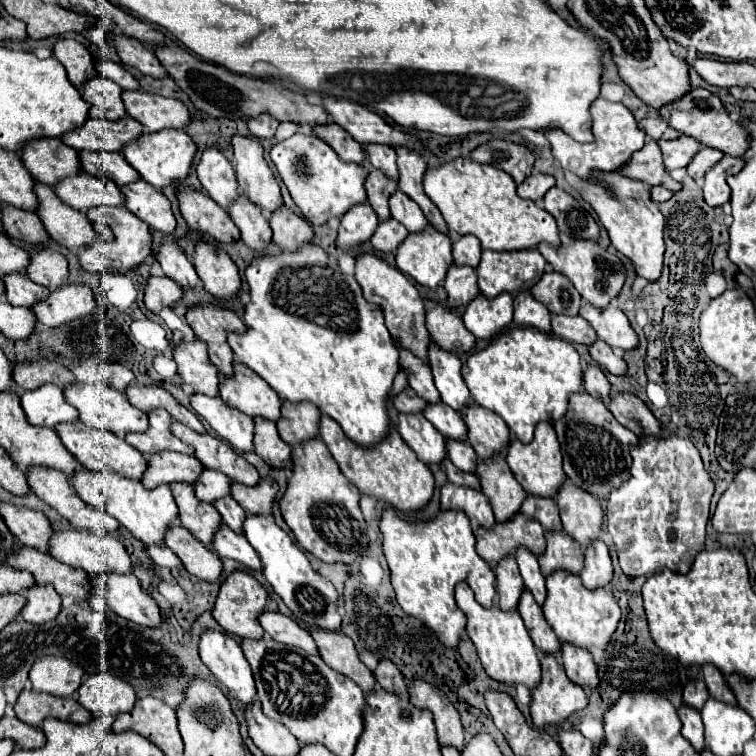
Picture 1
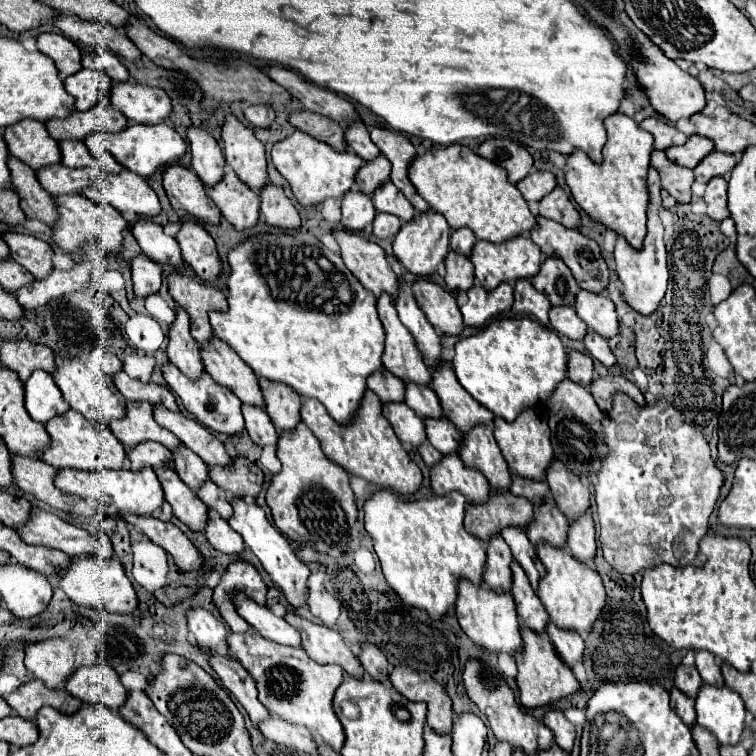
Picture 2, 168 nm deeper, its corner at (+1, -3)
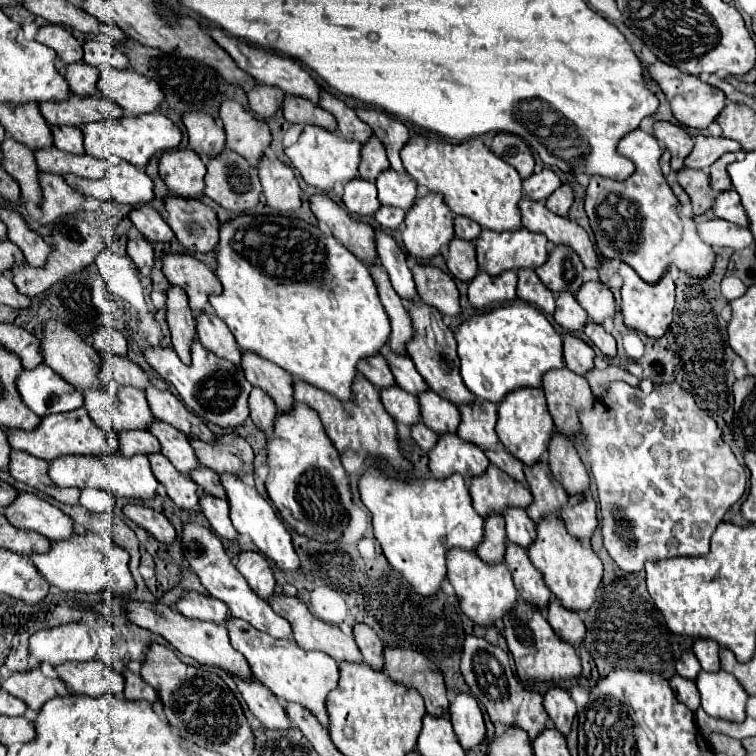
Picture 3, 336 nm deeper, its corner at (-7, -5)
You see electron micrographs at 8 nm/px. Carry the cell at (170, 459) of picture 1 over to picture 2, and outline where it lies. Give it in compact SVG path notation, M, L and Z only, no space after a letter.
M142 442L142 444L138 444L138 448L128 450L128 458L130 458L130 468L134 472L140 472L146 466L164 468L164 466L170 466L170 462L172 462L170 450L164 448L158 442Z

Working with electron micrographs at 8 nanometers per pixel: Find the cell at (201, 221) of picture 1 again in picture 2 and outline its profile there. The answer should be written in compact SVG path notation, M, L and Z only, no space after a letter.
M178 164L170 166L164 172L164 190L174 208L182 208L186 214L194 216L204 224L220 224L222 214L208 198L200 178Z

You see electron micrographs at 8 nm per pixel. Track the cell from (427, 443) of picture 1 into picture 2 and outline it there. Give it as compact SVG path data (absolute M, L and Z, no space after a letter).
M384 404L384 416L392 424L392 428L402 444L418 448L424 442L428 442L424 420L414 416L414 412L410 412L410 408L406 408L406 404Z

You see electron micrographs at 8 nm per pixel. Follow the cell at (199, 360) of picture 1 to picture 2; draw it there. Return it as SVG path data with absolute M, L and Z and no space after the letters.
M178 308L176 312L176 320L174 326L168 334L168 360L190 380L198 380L204 372L204 362L200 356L200 346L196 344L196 340L190 336L190 320L188 314Z

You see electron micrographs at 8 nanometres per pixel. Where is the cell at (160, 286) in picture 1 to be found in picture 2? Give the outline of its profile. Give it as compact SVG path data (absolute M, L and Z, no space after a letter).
M138 256L132 262L132 282L134 282L134 294L138 298L158 294L162 286L162 268L152 260Z

